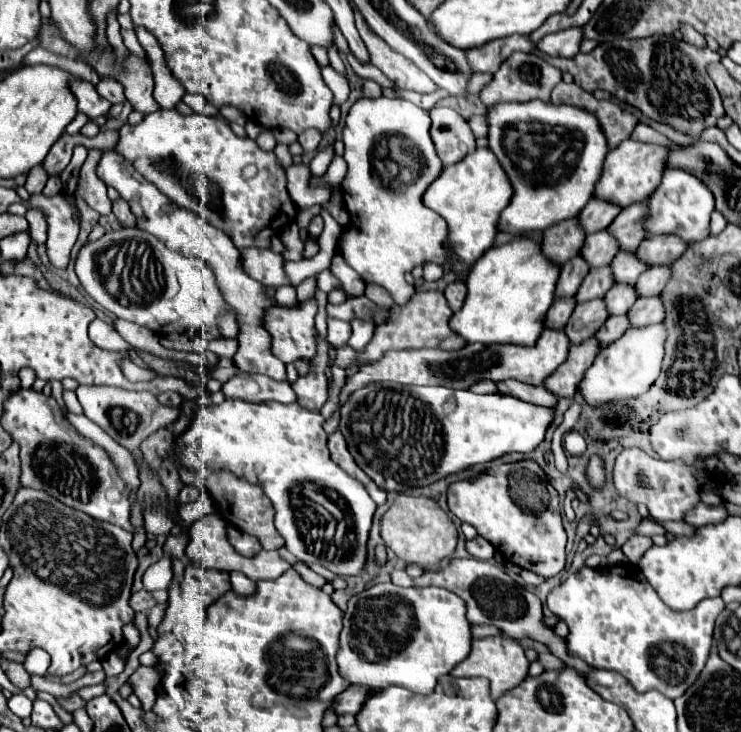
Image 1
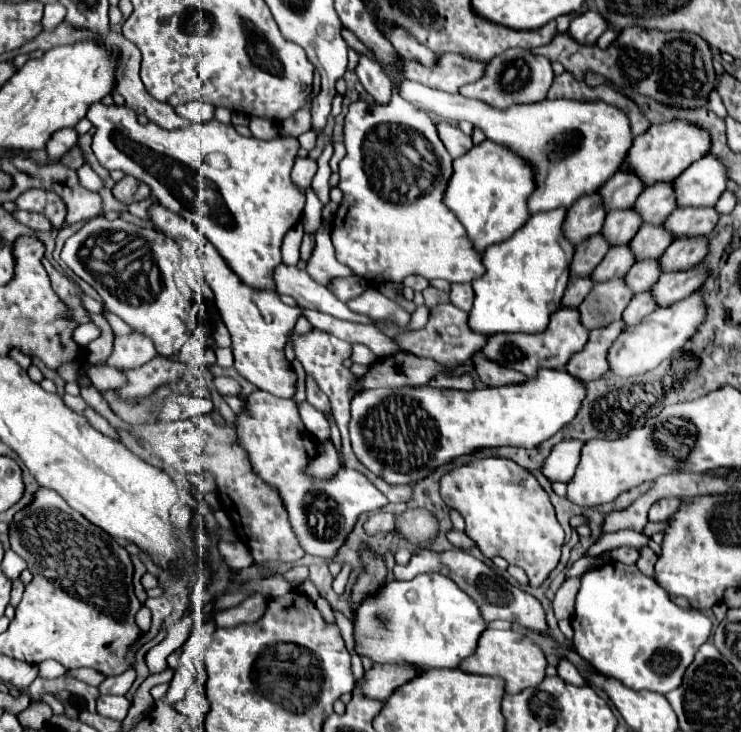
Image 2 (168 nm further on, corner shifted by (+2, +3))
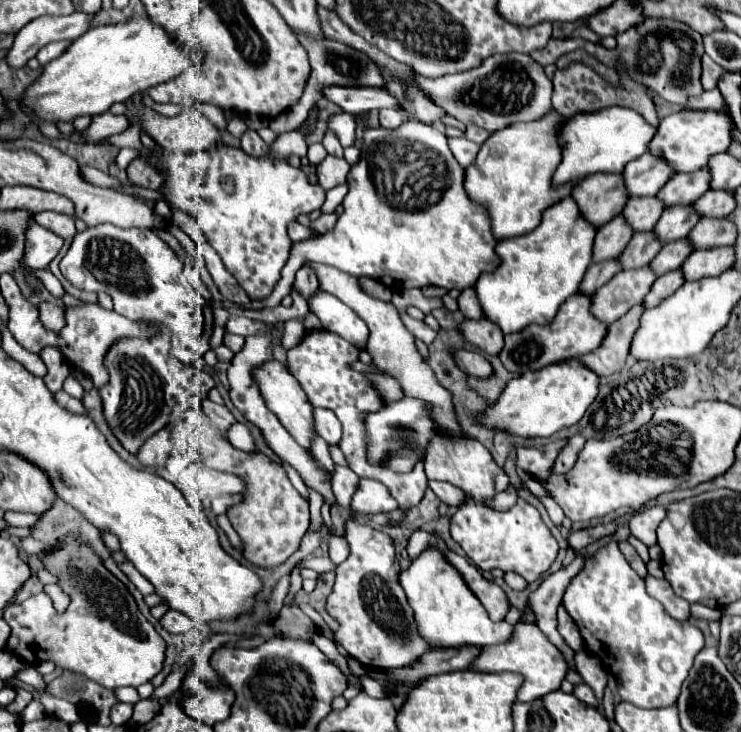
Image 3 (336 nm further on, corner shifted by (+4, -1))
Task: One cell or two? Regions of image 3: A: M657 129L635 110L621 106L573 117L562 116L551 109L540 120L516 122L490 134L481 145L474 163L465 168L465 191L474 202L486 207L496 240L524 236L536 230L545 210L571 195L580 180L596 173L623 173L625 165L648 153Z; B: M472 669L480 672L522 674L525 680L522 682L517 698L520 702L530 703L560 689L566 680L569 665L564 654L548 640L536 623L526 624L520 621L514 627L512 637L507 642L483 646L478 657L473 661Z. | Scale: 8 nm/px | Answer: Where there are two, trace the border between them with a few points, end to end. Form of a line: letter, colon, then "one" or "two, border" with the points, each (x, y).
A: two, border (570, 117), (558, 130), (561, 158), (552, 181), (555, 184), (577, 182)
B: one

